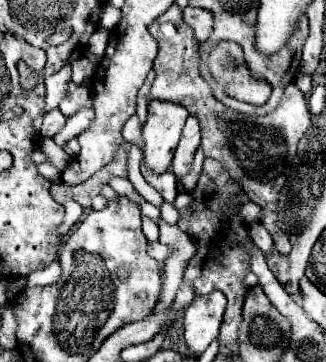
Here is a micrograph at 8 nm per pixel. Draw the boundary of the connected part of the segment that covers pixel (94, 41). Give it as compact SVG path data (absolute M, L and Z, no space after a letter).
M98 27L98 31L90 37L90 45L88 45L88 51L102 57L104 51L106 51L106 43L108 43L108 37L110 37L110 31L106 27Z

